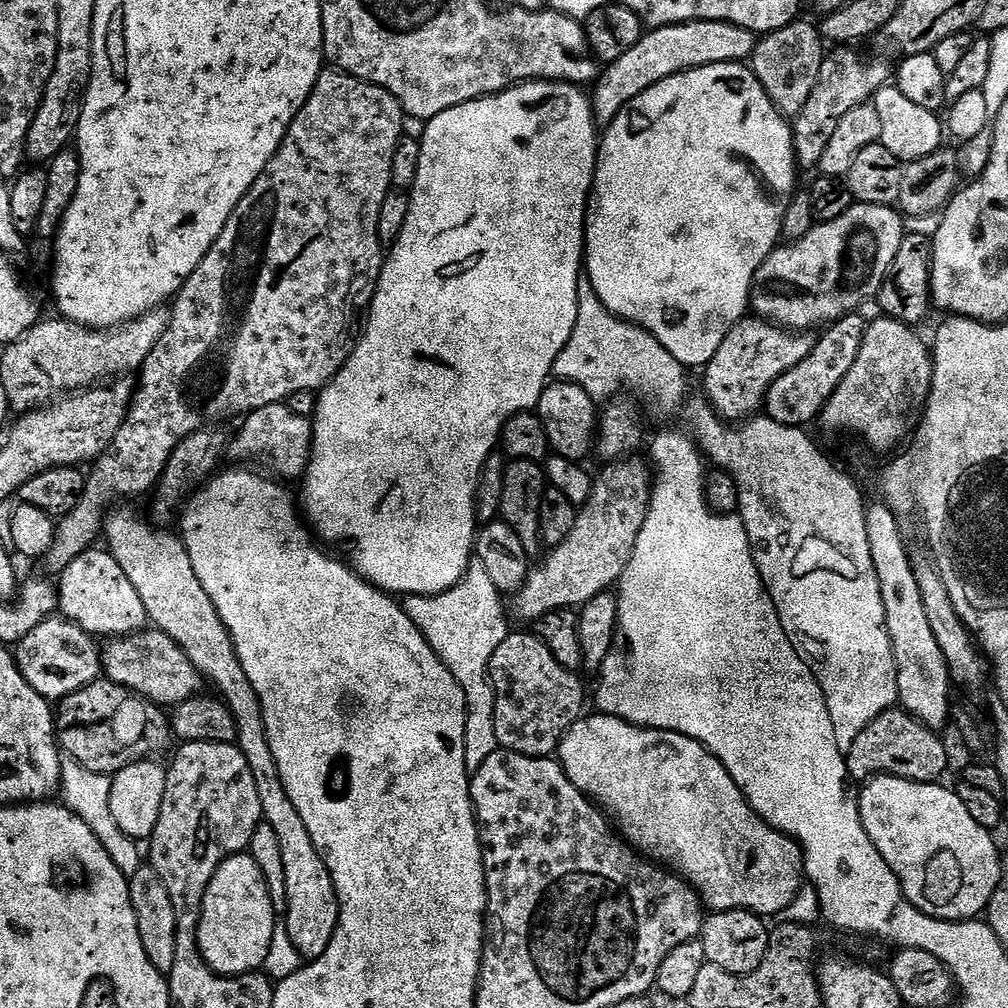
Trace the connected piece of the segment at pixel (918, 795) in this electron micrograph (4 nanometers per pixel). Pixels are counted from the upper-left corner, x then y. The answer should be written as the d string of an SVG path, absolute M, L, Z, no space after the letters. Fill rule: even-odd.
M873 776L858 792L862 826L870 834L870 842L874 842L878 854L894 870L904 896L915 908L939 920L974 920L987 909L990 894L998 890L1002 871L1000 852L992 837L995 835L974 822L955 790L942 785L919 784L897 776Z

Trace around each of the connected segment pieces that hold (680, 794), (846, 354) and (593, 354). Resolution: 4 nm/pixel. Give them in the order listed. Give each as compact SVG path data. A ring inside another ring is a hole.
M603 714L591 715L585 715L583 718L577 720L573 724L572 729L564 735L558 749L558 759L560 765L564 767L564 772L570 778L572 785L579 792L584 793L589 800L599 805L611 817L615 827L618 829L619 835L635 851L643 854L645 857L651 858L653 861L659 862L661 865L667 866L673 873L679 874L683 879L687 880L696 889L701 901L712 912L725 912L726 910L734 910L735 908L744 908L748 912L756 913L761 918L769 918L768 916L775 917L784 908L790 906L799 894L802 881L805 879L803 850L787 834L779 832L777 828L770 827L752 809L750 802L742 794L740 787L734 782L734 778L730 778L726 766L722 766L722 762L705 744L700 744L694 738L684 736L681 732L667 732L661 728L639 728L636 724L619 720L617 716L606 716Z
M860 314L844 316L836 323L827 325L822 332L824 337L821 335L817 339L816 345L812 347L812 353L802 362L798 362L798 366L794 366L794 370L786 370L786 374L782 374L782 378L778 378L770 386L763 406L766 415L774 422L782 422L786 426L794 426L795 428L808 426L811 420L815 421L828 404L834 390L838 390L842 378L846 378L846 374L850 374L850 366L854 366L854 358L858 358L858 350L862 346L865 327L866 320L863 320Z
M587 278L580 281L578 322L574 326L574 334L570 334L570 342L566 342L562 354L558 354L552 371L557 381L582 386L582 390L586 390L586 394L590 394L597 402L607 402L623 393L620 392L623 388L633 388L637 397L645 396L652 400L653 406L660 412L676 412L684 404L684 365L678 362L678 358L674 358L674 354L670 354L670 350L666 350L666 346L662 346L662 342L658 342L656 336L606 310Z

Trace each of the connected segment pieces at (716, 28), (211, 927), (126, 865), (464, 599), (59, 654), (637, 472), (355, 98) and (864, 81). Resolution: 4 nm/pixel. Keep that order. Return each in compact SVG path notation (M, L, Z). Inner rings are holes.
M691 20L685 24L667 24L661 28L645 31L638 46L630 46L626 54L607 65L608 69L599 73L590 99L592 112L596 116L597 125L607 126L628 103L638 94L650 90L658 82L670 78L679 72L691 68L701 68L711 64L738 64L747 61L756 49L757 33L746 30L742 26L734 26L726 22L706 22Z
M251 854L228 856L218 866L214 878L210 878L210 886L200 906L200 925L196 931L196 941L200 947L202 958L219 976L241 976L247 972L259 972L266 962L266 954L274 933L278 913L270 902L270 890L266 886L266 878L262 870L258 870L258 862L254 862Z
M61 759L60 792L63 803L71 812L78 814L78 818L82 818L82 822L86 822L86 826L90 826L90 830L94 830L94 838L98 838L98 842L102 842L102 846L106 846L106 854L110 854L114 866L118 866L118 870L122 870L124 876L131 878L134 874L138 874L138 870L142 866L141 845L137 841L131 840L126 834L122 834L118 822L114 822L114 814L110 814L111 789L111 776L103 776L86 770L86 766L82 766L76 760Z
M473 559L468 566L468 573L450 590L437 596L405 596L402 600L404 613L418 626L418 630L430 642L434 654L454 674L458 686L466 694L466 766L469 773L480 769L482 762L490 758L500 748L498 734L494 734L494 690L488 679L490 658L494 650L502 646L508 637L510 625L506 615L506 606L500 602L502 593L496 589L486 566L478 559Z
M59 614L44 620L42 626L34 626L34 630L14 646L16 665L22 678L26 678L26 682L30 682L30 686L49 702L59 702L101 679L101 651L101 645L89 633Z
M617 458L605 463L600 473L595 473L592 481L592 493L582 507L577 511L574 530L570 530L570 538L562 542L547 554L548 565L545 568L533 567L528 573L524 584L517 592L511 593L510 612L520 620L535 622L542 614L553 612L559 608L572 608L590 602L590 598L599 592L609 591L619 585L620 576L630 562L630 554L638 542L638 534L642 534L642 522L646 522L646 514L652 497L654 472L647 463L636 458Z
M325 70L320 73L310 98L294 118L280 149L274 154L274 158L266 166L262 175L252 183L250 190L242 198L242 202L238 202L234 214L230 214L230 218L226 222L222 234L218 234L218 242L214 242L210 254L206 254L206 258L202 258L198 270L194 270L194 274L190 274L190 278L185 280L180 291L176 293L174 303L170 308L166 330L162 334L162 338L158 338L154 350L150 350L144 367L139 369L140 384L138 380L134 388L132 404L128 408L128 413L118 434L114 434L114 442L110 442L108 449L100 455L99 460L95 461L94 467L91 469L93 472L87 473L84 493L79 506L67 512L56 524L56 541L42 557L42 563L53 574L64 572L66 566L70 566L70 562L74 562L74 558L78 558L78 554L88 551L101 539L106 523L106 513L113 505L117 502L127 501L124 500L127 496L144 496L148 491L151 493L159 485L160 476L163 474L168 460L174 454L178 442L182 442L182 438L194 434L199 428L215 425L227 412L240 418L262 406L283 404L290 394L294 394L298 390L319 393L320 389L326 387L338 374L338 370L342 370L342 366L350 358L362 332L362 316L361 313L360 316L356 313L356 303L361 300L364 306L371 305L372 295L376 292L376 284L380 280L380 272L384 269L386 248L378 238L378 210L382 210L382 202L386 202L386 194L393 191L394 146L398 146L400 137L405 135L404 120L406 121L404 109L400 107L395 96L391 96L385 88L368 84L365 80L359 80L349 76L347 72L339 70Z
M840 46L825 55L814 94L810 94L806 106L802 106L800 113L791 121L797 169L819 169L822 153L826 151L826 145L838 122L842 122L842 117L849 110L854 110L854 106L869 103L877 90L885 87L893 75L893 65L887 59L875 60L872 56L855 52L856 50L852 46Z

